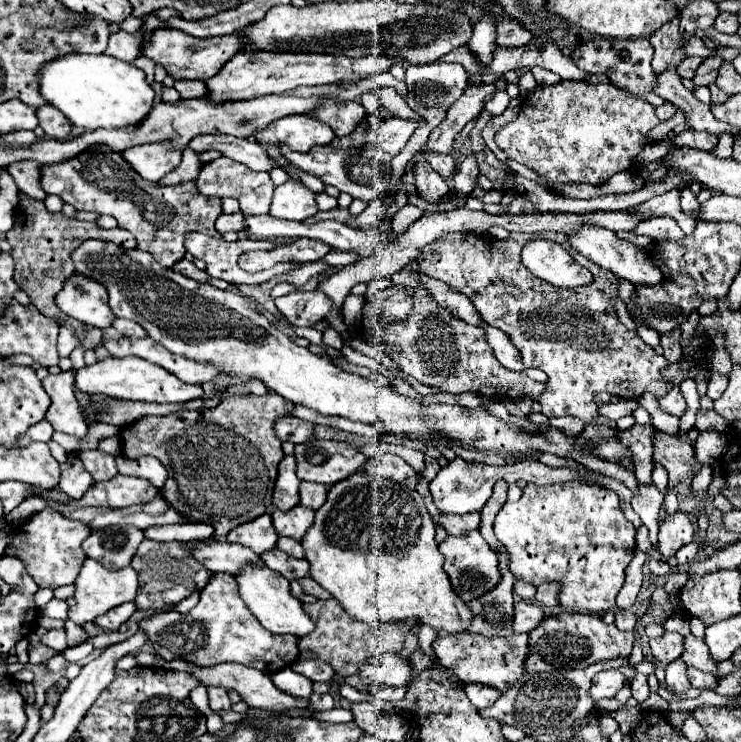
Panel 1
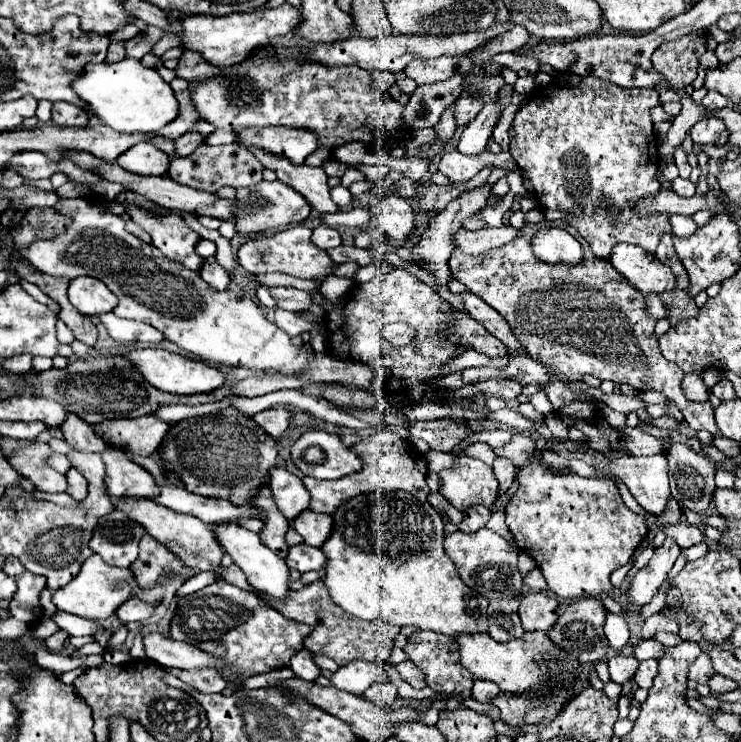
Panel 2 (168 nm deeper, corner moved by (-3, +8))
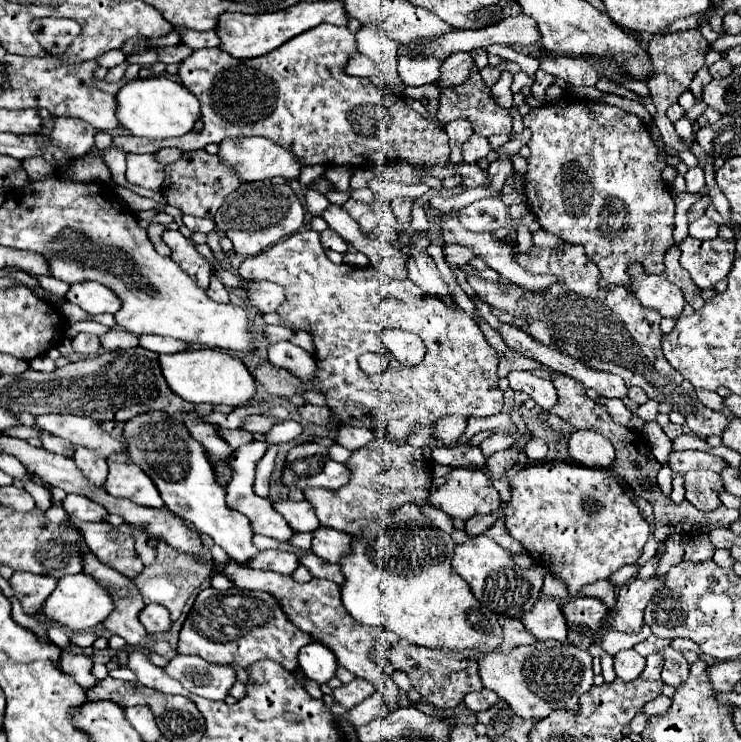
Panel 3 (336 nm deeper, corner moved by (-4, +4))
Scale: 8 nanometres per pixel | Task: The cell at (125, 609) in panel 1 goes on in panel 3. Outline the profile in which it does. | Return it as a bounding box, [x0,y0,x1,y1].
[140,605,172,637]

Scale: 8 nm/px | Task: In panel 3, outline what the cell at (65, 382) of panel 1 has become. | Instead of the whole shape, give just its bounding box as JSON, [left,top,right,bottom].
[74,447,108,487]

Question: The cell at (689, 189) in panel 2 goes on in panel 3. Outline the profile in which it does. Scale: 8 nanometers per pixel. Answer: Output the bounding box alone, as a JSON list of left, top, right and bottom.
[684,167,704,193]

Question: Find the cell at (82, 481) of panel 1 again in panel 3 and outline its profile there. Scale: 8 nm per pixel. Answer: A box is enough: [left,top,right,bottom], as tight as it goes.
[62,495,108,521]

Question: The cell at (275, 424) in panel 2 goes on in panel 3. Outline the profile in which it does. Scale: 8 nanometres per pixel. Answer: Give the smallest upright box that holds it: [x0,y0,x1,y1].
[240,415,276,435]

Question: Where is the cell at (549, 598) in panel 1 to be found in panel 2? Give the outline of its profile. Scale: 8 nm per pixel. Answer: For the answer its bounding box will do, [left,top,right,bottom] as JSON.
[525,569,549,593]

